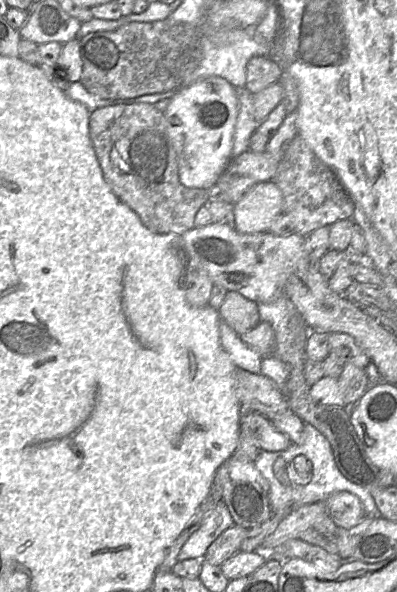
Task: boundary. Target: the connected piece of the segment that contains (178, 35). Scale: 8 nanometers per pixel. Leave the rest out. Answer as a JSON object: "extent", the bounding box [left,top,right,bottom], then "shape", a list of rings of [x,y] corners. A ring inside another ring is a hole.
{"extent":[79,18,202,99],"shape":[[[170,18],[128,22],[113,31],[89,33],[79,40],[82,73],[79,82],[102,99],[134,98],[167,92],[180,85],[202,58],[201,30]]]}

